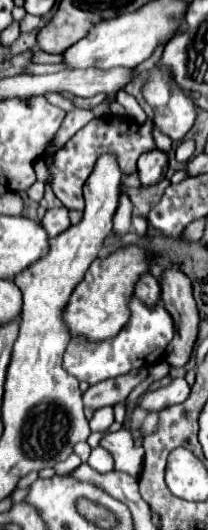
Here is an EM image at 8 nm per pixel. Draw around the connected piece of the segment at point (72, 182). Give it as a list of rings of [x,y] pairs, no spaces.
[[[106,116],[106,118],[94,118],[92,122],[88,122],[82,130],[78,130],[62,150],[58,150],[52,158],[52,166],[48,166],[50,178],[48,184],[52,186],[52,192],[56,194],[56,198],[68,208],[68,210],[84,210],[84,196],[82,196],[82,186],[88,180],[88,176],[94,170],[96,160],[102,154],[108,152],[116,152],[118,158],[118,166],[122,170],[122,174],[132,174],[136,172],[136,160],[140,158],[142,152],[154,150],[154,122],[148,118],[144,124],[134,122],[132,118],[124,118],[124,116]]]

